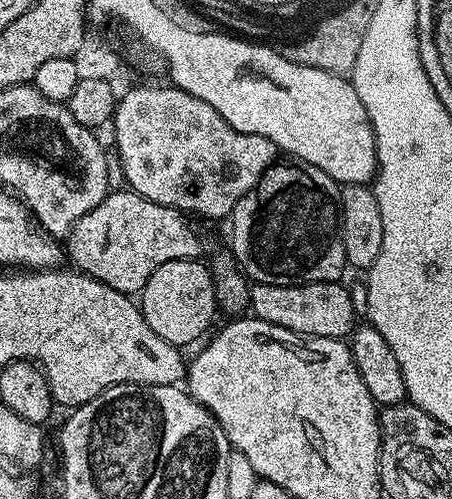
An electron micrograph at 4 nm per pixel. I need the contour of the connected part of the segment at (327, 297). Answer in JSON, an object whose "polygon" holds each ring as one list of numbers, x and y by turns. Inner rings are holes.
{"polygon":[[258,282,249,287,249,306,258,318,310,338,348,339,355,329,353,298,336,282,304,282,301,286,272,286]]}

